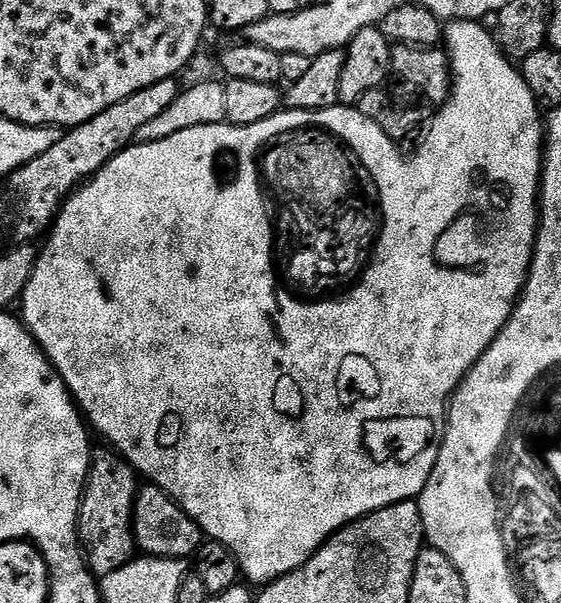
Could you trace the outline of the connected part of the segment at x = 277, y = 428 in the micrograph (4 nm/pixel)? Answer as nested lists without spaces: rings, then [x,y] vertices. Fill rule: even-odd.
[[[451,21],[444,30],[444,49],[450,55],[452,75],[450,99],[441,103],[439,110],[442,111],[435,116],[434,123],[431,124],[430,131],[427,132],[426,139],[422,142],[422,147],[415,154],[408,155],[407,158],[398,151],[399,143],[395,139],[389,138],[380,128],[376,128],[376,124],[372,124],[372,120],[368,120],[368,116],[364,116],[356,108],[339,104],[327,110],[314,110],[314,228],[300,228],[298,220],[282,214],[282,198],[300,198],[300,196],[280,190],[270,180],[268,170],[280,170],[280,166],[264,168],[264,126],[260,125],[260,172],[248,174],[228,186],[220,186],[220,180],[214,182],[214,146],[212,146],[212,186],[208,182],[204,194],[202,194],[202,126],[184,128],[184,132],[176,132],[176,136],[168,136],[168,140],[140,142],[127,146],[99,174],[94,175],[89,182],[79,186],[71,194],[68,201],[62,205],[58,217],[54,219],[53,227],[45,239],[46,247],[41,247],[32,276],[22,293],[21,321],[38,341],[38,346],[46,355],[46,359],[57,368],[71,398],[84,415],[85,421],[95,431],[98,429],[111,442],[107,443],[121,454],[147,483],[158,486],[168,496],[172,496],[172,500],[176,500],[176,504],[180,504],[180,508],[184,508],[184,512],[188,512],[188,516],[196,520],[196,524],[207,539],[227,546],[232,556],[236,556],[242,569],[242,578],[247,583],[274,582],[288,572],[300,569],[322,547],[322,543],[330,539],[331,534],[344,529],[351,522],[360,520],[380,508],[388,508],[397,502],[417,499],[428,484],[428,476],[432,476],[432,468],[436,468],[436,460],[442,447],[442,437],[446,435],[448,403],[454,397],[454,391],[466,378],[466,373],[476,364],[476,360],[484,356],[484,352],[508,324],[514,307],[518,304],[518,299],[522,297],[522,289],[526,286],[526,278],[530,274],[530,265],[534,259],[534,245],[538,239],[540,187],[544,161],[544,114],[538,111],[540,103],[535,98],[532,88],[528,88],[528,84],[522,79],[521,69],[502,53],[502,47],[498,45],[495,35],[487,30],[481,21]],[[378,201],[382,201],[382,230],[374,226],[372,219],[366,218],[366,202]],[[344,244],[350,244],[350,262],[354,262],[354,266],[350,266],[350,282],[346,282]]]

